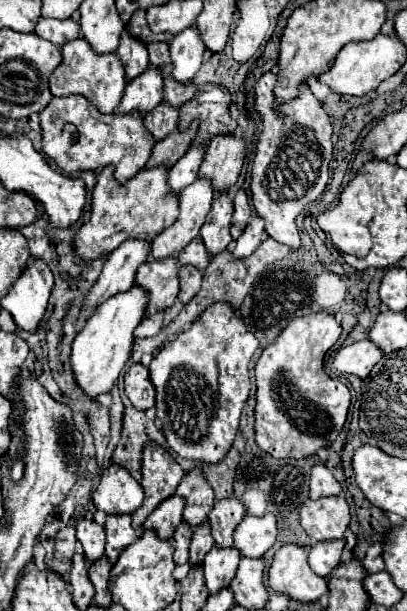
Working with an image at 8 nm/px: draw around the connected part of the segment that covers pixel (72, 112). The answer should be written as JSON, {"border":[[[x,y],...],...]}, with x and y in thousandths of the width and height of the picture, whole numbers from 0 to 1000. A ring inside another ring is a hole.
{"border":[[[130,159],[96,188],[106,247],[160,283],[243,283],[258,273],[278,273],[278,290],[292,300],[307,300],[356,273],[381,237],[342,185],[322,185],[317,191],[297,191],[292,185],[248,188],[229,172],[219,172],[219,165],[209,165],[209,159]]]}

